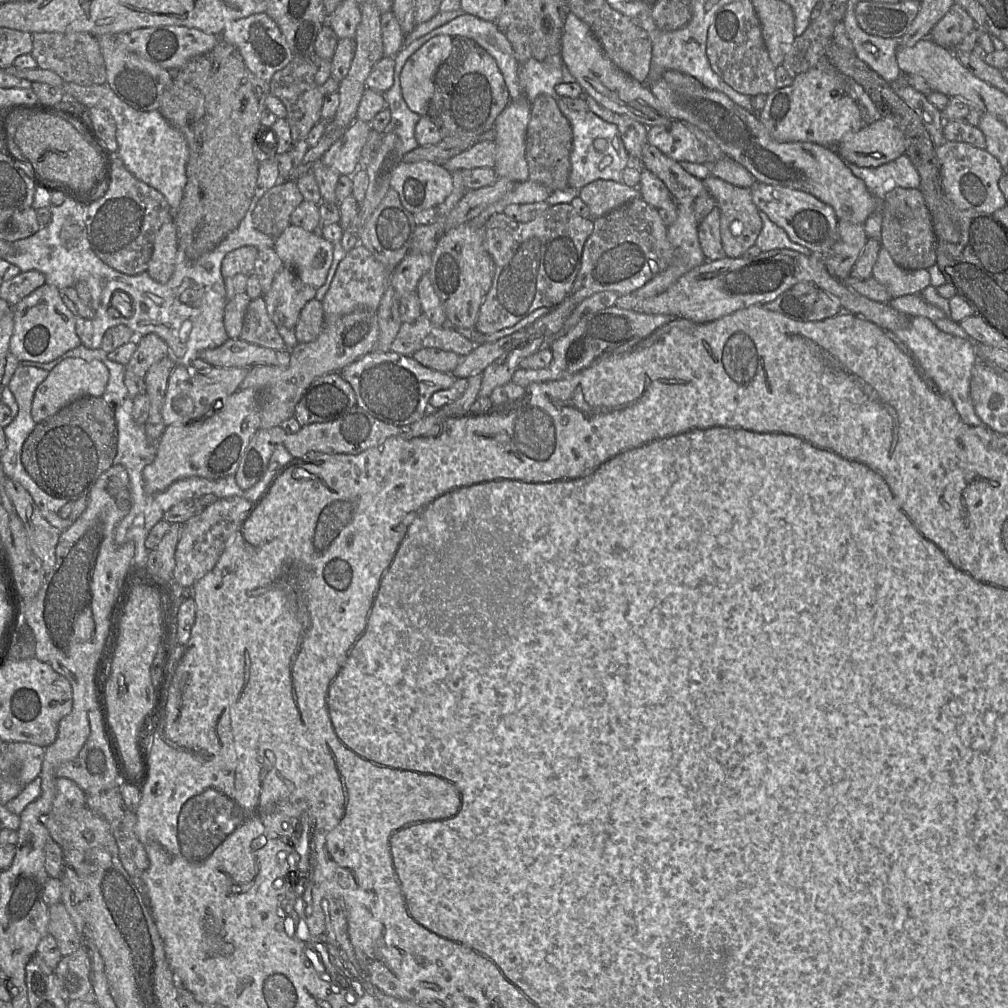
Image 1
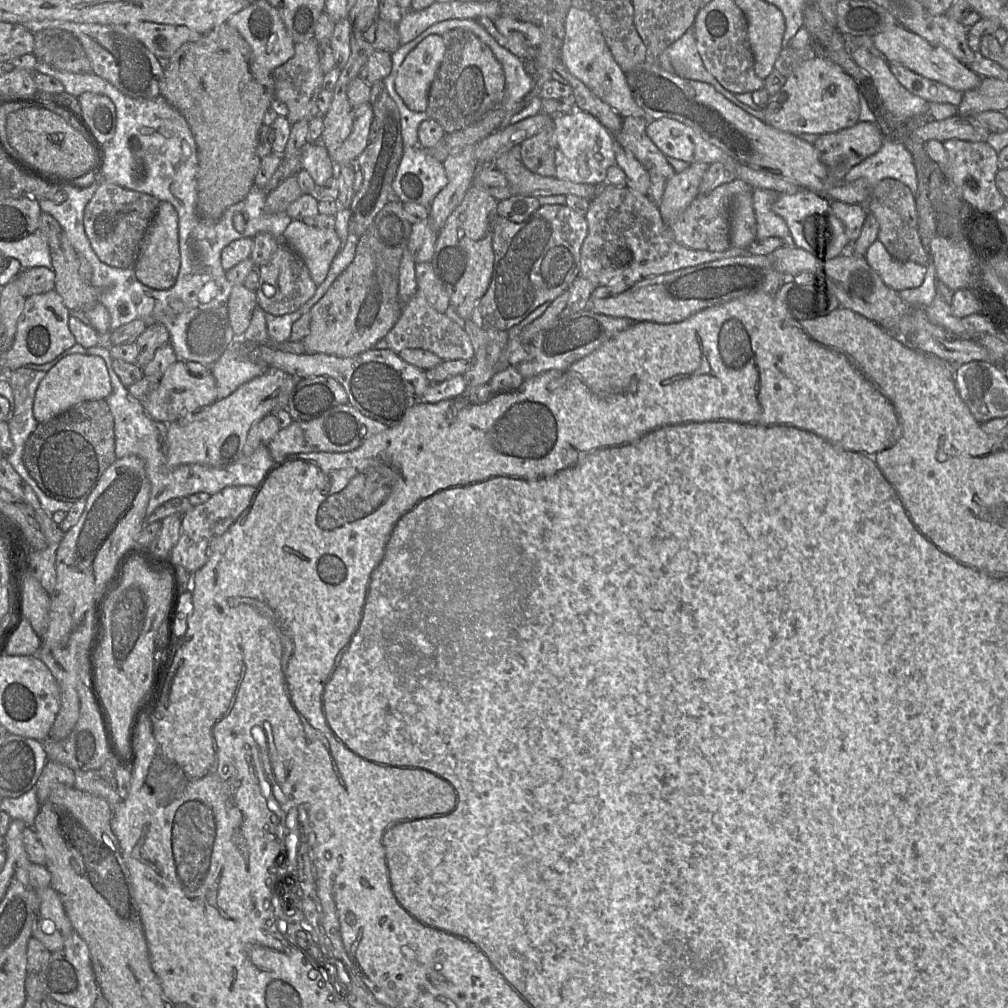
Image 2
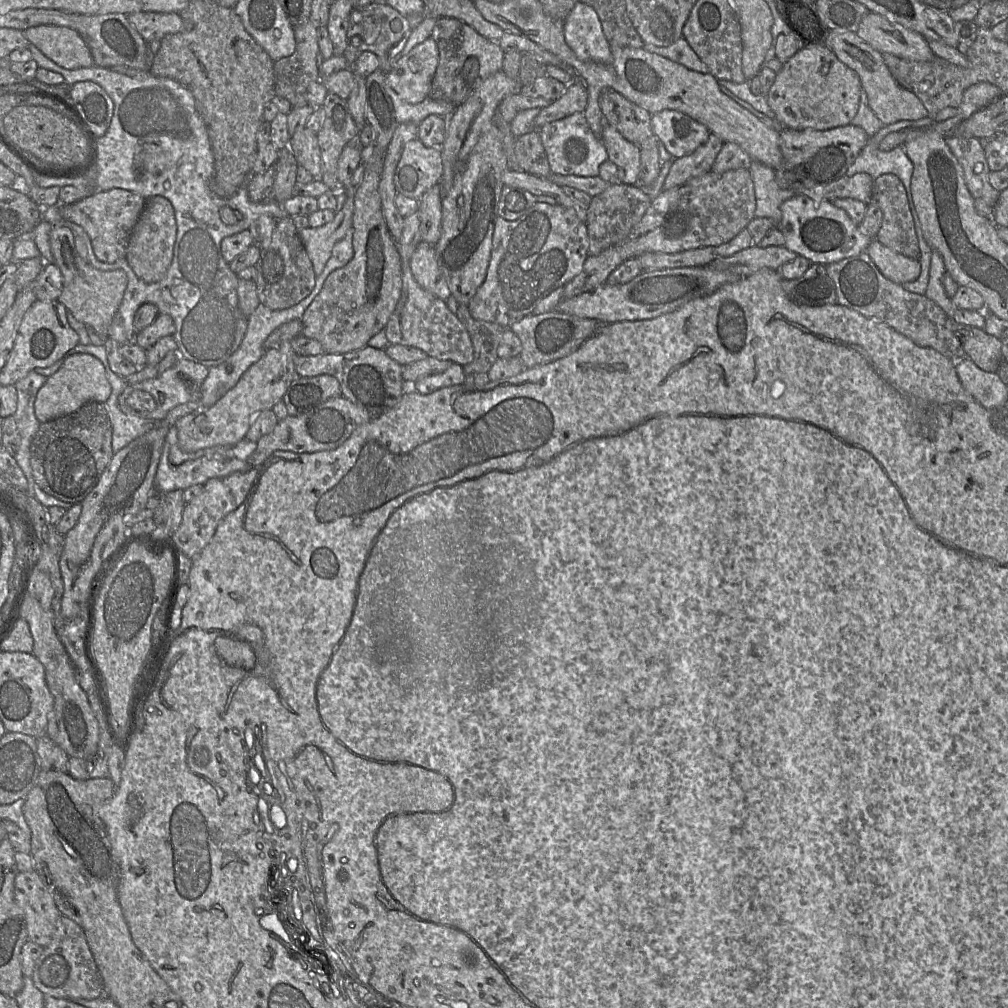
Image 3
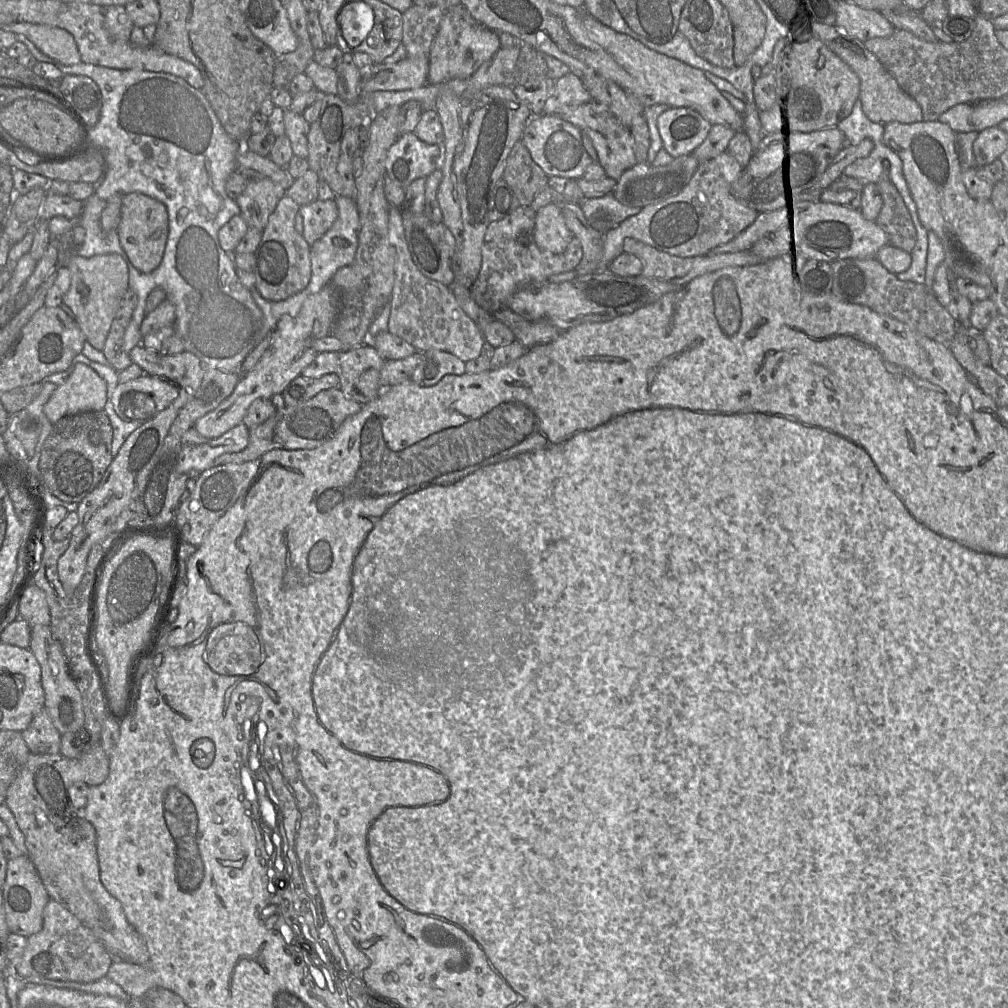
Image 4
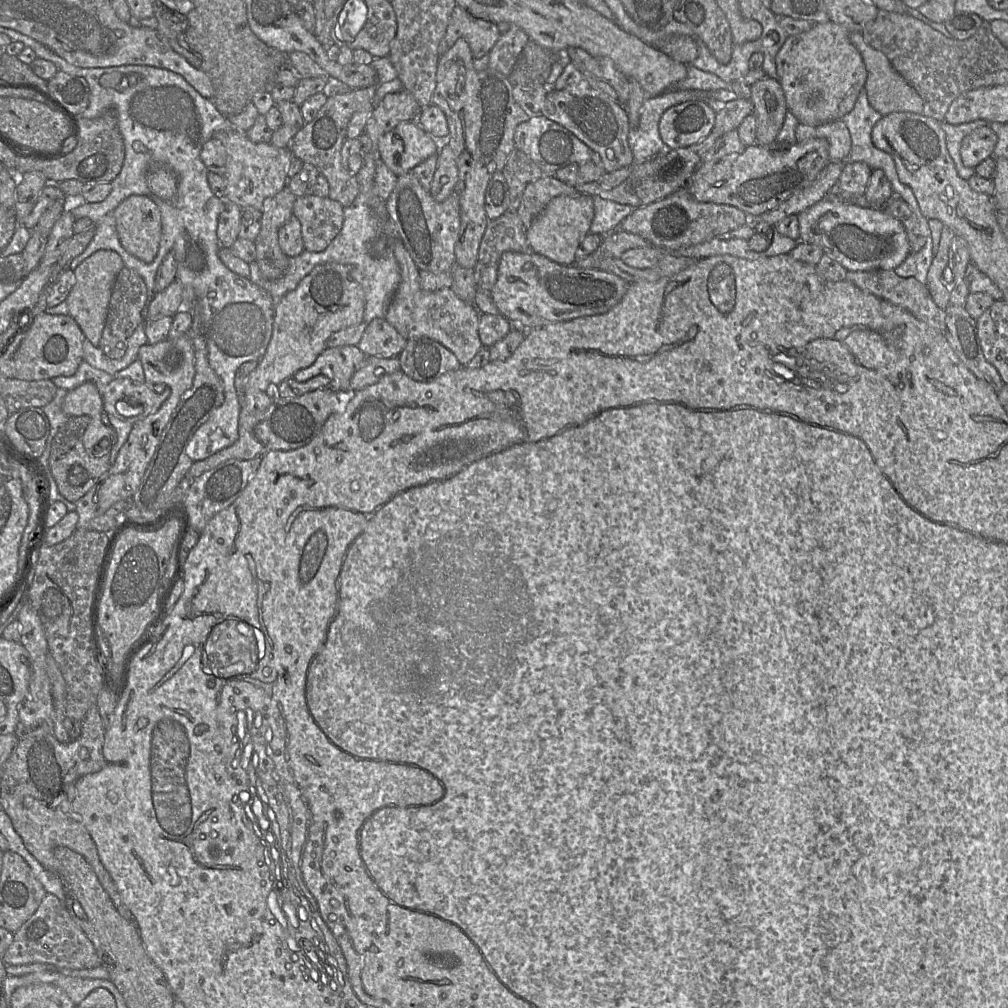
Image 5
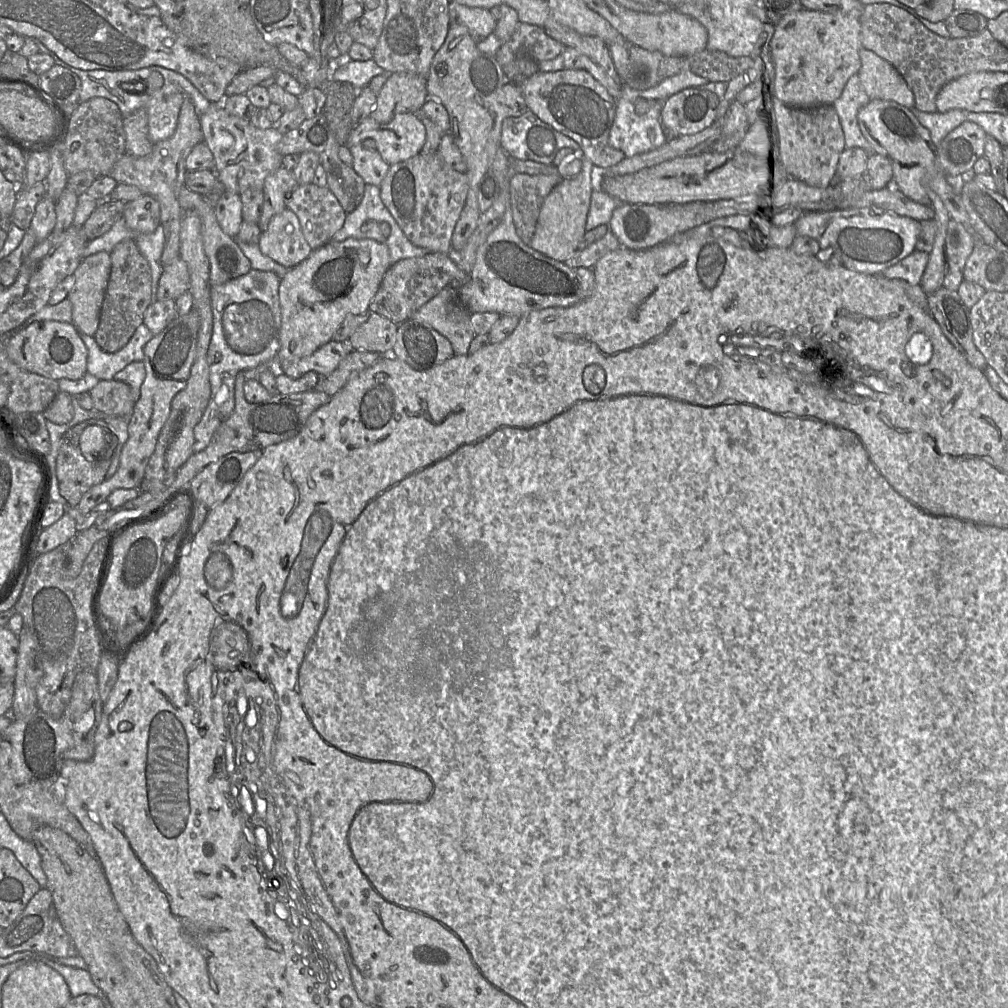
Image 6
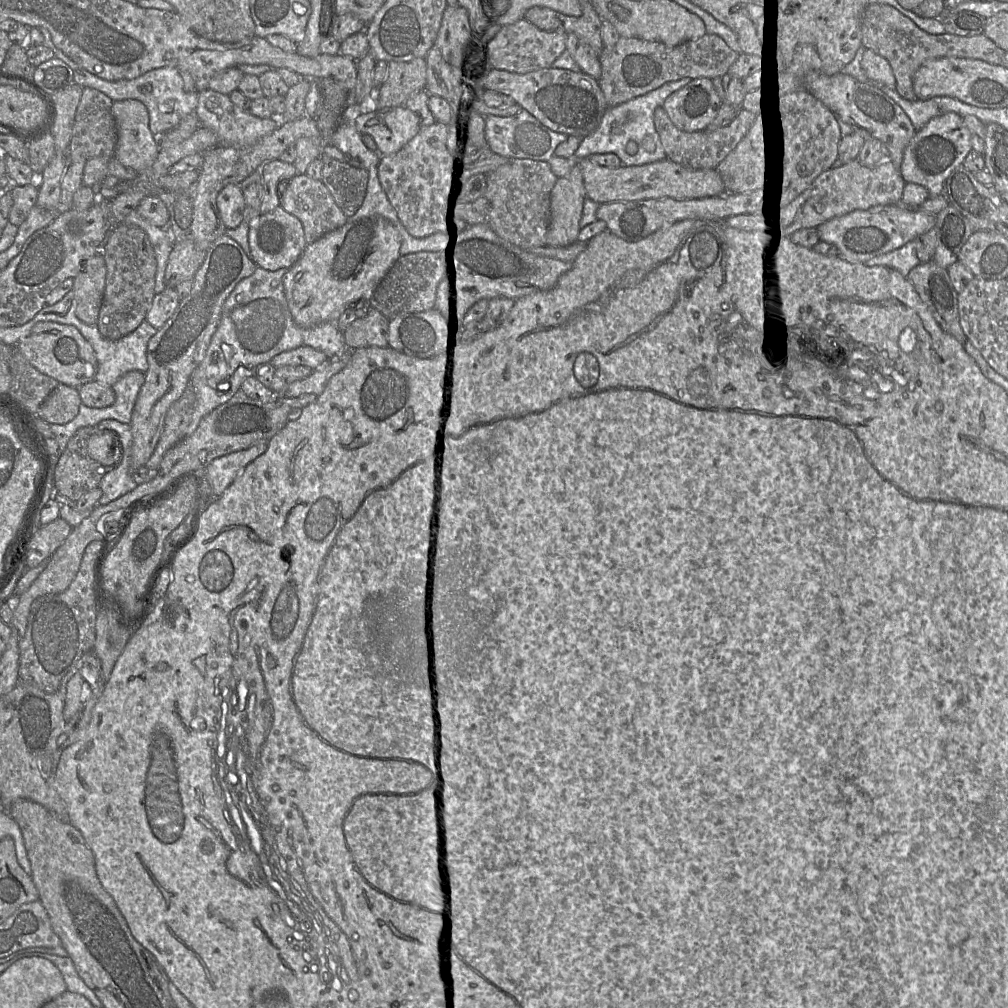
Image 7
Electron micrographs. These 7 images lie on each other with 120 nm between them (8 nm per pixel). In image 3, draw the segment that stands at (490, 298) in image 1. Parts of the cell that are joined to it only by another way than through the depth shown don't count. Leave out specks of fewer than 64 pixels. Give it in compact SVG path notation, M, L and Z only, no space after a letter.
M536 202L516 220L507 220L498 216L485 280L468 303L471 316L477 320L510 328L513 323L531 314L542 299L557 288L564 287L579 274L589 255L587 225L578 218L572 208Z

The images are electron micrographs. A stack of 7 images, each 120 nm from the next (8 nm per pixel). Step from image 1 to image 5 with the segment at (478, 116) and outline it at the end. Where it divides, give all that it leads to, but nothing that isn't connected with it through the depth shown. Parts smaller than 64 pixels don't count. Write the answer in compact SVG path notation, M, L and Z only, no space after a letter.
M456 5L439 44L438 53L439 56L445 54L459 38L463 38L469 44L473 57L478 59L492 50L500 35L497 24L475 17Z

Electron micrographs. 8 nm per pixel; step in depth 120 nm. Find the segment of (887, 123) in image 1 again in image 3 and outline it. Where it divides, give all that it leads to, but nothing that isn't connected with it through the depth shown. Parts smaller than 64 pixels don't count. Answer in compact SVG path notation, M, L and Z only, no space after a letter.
M848 124L829 130L780 130L782 165L775 170L775 178L782 189L827 185L843 177L868 143L869 136L861 127Z

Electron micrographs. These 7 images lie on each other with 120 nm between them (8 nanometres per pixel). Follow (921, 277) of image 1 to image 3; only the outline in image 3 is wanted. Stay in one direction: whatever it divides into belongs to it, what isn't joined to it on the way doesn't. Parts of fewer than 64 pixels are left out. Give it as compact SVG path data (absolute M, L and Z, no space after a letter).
M872 239L866 252L879 271L894 283L915 281L921 273L919 260L896 253L877 239Z

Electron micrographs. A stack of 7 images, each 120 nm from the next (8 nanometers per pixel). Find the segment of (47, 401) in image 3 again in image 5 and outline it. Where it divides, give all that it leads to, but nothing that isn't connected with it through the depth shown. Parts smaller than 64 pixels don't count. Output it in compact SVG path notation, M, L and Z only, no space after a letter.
M87 381L68 390L62 404L62 411L69 417L89 415L101 419L104 412L103 400L96 385Z

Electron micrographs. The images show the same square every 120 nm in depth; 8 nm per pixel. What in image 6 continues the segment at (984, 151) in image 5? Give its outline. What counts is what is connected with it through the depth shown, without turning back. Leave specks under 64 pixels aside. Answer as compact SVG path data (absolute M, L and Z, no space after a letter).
M965 121L938 146L937 160L947 175L971 175L975 162L984 157L987 133L974 122Z

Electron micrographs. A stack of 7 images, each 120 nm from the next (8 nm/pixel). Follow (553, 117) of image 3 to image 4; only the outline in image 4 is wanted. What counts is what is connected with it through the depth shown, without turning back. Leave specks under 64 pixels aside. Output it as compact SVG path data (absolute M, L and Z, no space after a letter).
M569 72L556 80L555 91L547 99L543 113L557 115L563 106L578 106L592 100L582 80L573 72Z

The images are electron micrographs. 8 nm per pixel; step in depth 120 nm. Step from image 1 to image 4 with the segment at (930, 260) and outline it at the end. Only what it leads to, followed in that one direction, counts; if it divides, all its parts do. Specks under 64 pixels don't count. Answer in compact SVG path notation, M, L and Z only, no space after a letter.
M884 160L883 163L884 171L876 183L883 207L875 222L886 233L888 245L911 254L917 243L916 228L902 196L889 179L889 161Z

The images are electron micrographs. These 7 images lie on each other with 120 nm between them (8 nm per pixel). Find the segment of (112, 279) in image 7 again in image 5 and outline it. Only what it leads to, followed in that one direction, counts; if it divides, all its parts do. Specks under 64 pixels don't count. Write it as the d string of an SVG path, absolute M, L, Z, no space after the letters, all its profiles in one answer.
M124 266L118 273L109 301L105 326L99 348L111 359L120 359L126 352L128 339L138 325L143 323L142 309L147 300L147 287L143 278L133 269Z

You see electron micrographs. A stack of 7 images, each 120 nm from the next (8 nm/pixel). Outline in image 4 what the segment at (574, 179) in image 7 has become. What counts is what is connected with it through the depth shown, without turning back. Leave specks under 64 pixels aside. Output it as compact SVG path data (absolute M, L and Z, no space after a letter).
M555 202L537 211L534 238L539 248L559 254L566 250L572 237L564 215Z

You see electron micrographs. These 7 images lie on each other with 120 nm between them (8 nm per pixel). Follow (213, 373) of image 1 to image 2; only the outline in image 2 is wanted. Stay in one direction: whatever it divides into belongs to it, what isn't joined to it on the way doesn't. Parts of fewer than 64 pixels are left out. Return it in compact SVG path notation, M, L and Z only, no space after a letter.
M178 359L168 367L162 375L158 387L148 395L142 406L154 419L169 424L216 400L218 400L217 385L214 376L211 373L194 375L187 368L185 361Z

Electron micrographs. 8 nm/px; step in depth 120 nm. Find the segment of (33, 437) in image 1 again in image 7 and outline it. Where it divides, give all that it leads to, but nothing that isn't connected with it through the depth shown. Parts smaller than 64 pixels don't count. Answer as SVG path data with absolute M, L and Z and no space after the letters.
M95 425L79 428L69 439L54 470L57 493L76 502L87 492L99 487L102 477L115 467L104 466L88 454L88 438L102 433L119 437L115 431L99 430Z

